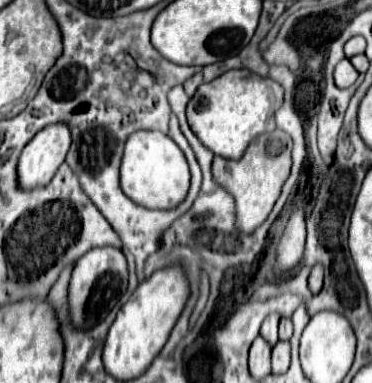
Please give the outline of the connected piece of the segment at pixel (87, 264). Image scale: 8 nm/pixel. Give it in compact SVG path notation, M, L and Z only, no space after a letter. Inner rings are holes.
M94 248L82 256L70 278L70 288L68 288L68 304L70 304L70 322L74 328L90 330L94 328L120 300L128 286L128 268L126 268L126 258L122 250L118 248Z

